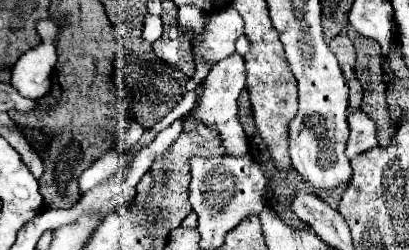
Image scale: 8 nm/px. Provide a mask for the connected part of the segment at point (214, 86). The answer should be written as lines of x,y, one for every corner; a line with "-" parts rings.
234,53
228,59
222,59
220,63
216,63
208,77
204,79
202,87
202,99
198,103
198,107
192,109
192,115
198,117
200,121
204,121
206,125
212,125
220,131
222,137
222,147
226,149
226,155
238,155
238,153
246,153
248,151
248,139
244,135
244,129
238,121
238,95
244,89
244,81
246,81
246,69
244,69
244,61
238,53

